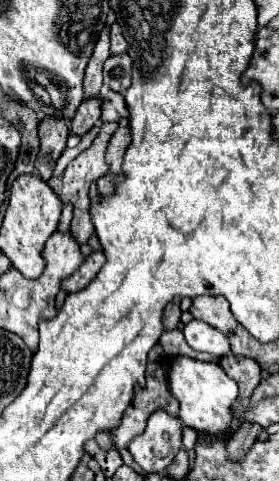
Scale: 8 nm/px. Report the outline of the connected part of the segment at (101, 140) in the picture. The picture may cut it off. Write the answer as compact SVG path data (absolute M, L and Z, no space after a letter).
M104 124L104 126L100 128L100 134L96 136L94 144L92 144L88 150L80 152L80 154L68 164L68 168L64 170L64 176L62 176L62 184L60 184L58 196L60 196L62 200L74 204L74 218L72 218L70 230L74 232L74 238L76 238L80 244L86 244L88 238L94 234L94 224L92 224L92 218L90 218L90 196L88 196L88 194L90 194L90 186L94 184L94 180L102 178L104 172L108 170L108 164L106 164L106 160L104 160L104 152L106 152L106 146L108 146L108 140L110 140L112 132L114 132L114 124Z

